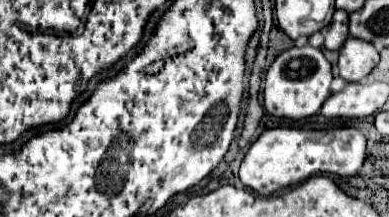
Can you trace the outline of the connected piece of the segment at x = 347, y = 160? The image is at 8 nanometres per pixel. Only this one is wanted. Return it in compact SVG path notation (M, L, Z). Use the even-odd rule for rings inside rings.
M290 127L266 129L248 149L240 165L240 181L258 195L272 195L318 173L340 177L356 175L364 163L366 137L358 129L343 127L308 130Z

